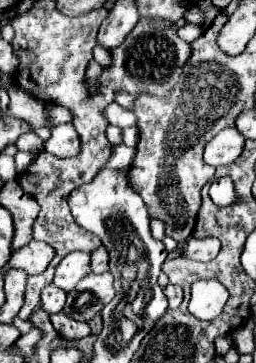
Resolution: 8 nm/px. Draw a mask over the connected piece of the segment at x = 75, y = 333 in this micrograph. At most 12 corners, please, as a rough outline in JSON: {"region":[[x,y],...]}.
{"region":[[64,313],[50,317],[54,329],[64,339],[90,335],[84,321],[74,321]]}

